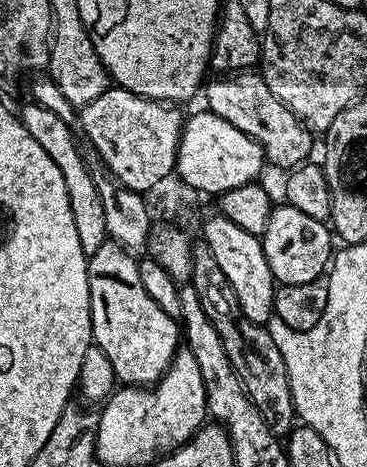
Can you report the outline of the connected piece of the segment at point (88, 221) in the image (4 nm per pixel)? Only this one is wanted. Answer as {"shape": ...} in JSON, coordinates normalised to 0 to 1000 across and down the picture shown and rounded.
{"shape":[[[87,218],[52,236],[60,263],[68,266],[71,281],[87,291],[112,317],[123,319],[134,338],[144,343],[155,360],[166,362],[166,377],[174,379],[177,403],[185,405],[188,441],[199,456],[199,475],[207,482],[210,505],[218,507],[223,537],[237,550],[289,518],[292,490],[286,488],[286,452],[278,450],[272,411],[264,398],[256,370],[248,373],[237,360],[193,283],[191,263],[177,261],[150,240],[136,240],[128,231]]]}

